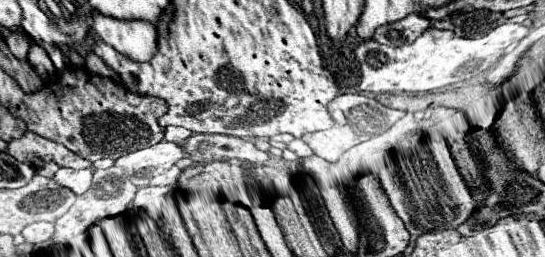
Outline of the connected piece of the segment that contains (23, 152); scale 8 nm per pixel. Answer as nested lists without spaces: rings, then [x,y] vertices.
[[[25,132],[25,144],[17,144],[17,160],[33,166],[35,170],[43,168],[47,162],[55,162],[61,168],[88,168],[88,160],[69,152],[57,142],[37,136],[35,132]]]

